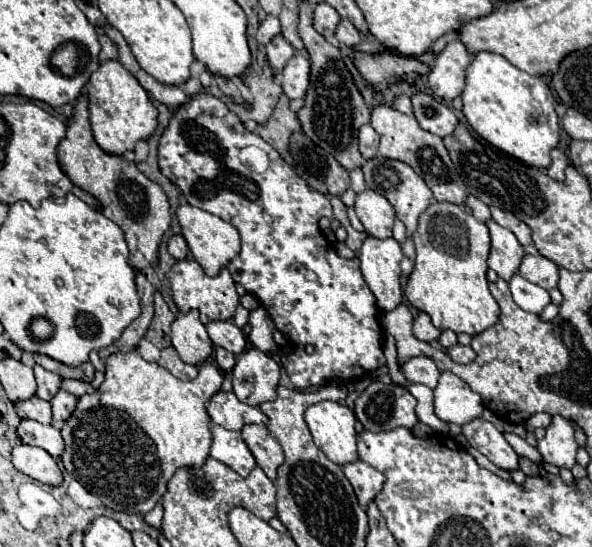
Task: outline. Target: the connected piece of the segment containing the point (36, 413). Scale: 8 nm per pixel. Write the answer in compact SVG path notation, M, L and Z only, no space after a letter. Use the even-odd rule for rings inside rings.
M32 396L28 400L20 400L16 402L18 408L32 420L40 422L40 424L52 424L52 410L50 410L50 402L40 400L38 396Z

